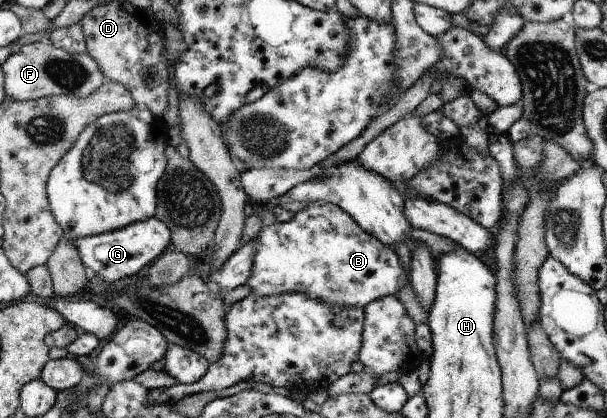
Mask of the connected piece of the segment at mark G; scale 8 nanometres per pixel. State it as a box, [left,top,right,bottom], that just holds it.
[73,217,172,282]

